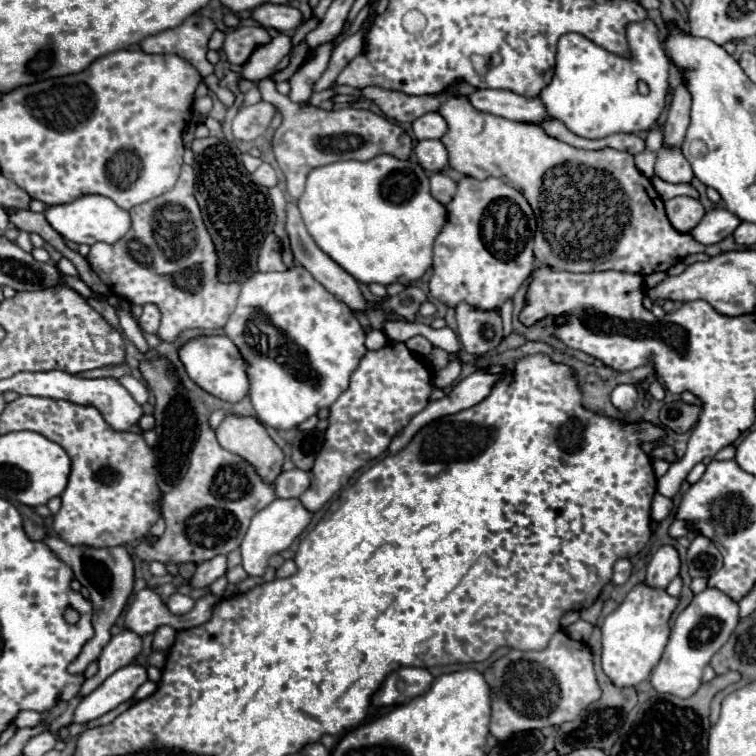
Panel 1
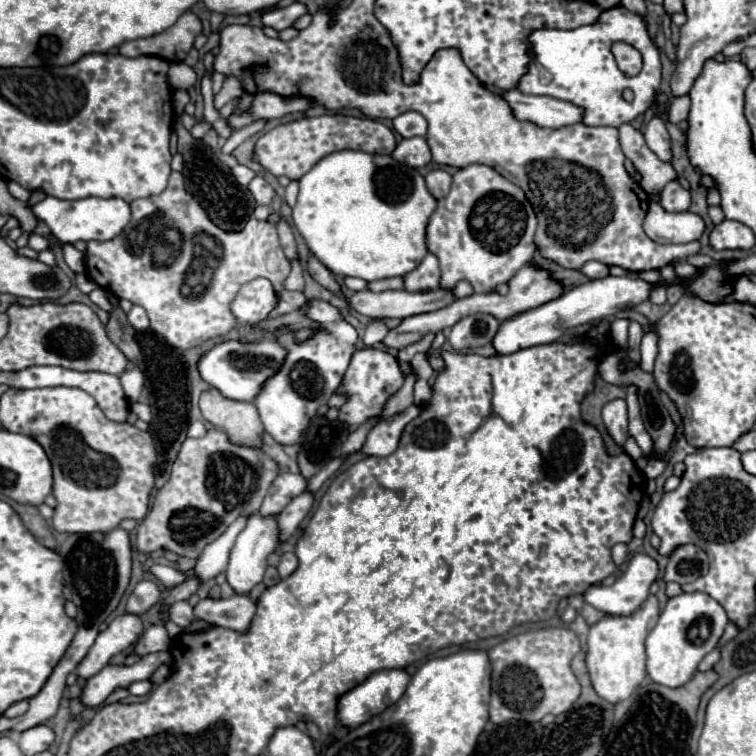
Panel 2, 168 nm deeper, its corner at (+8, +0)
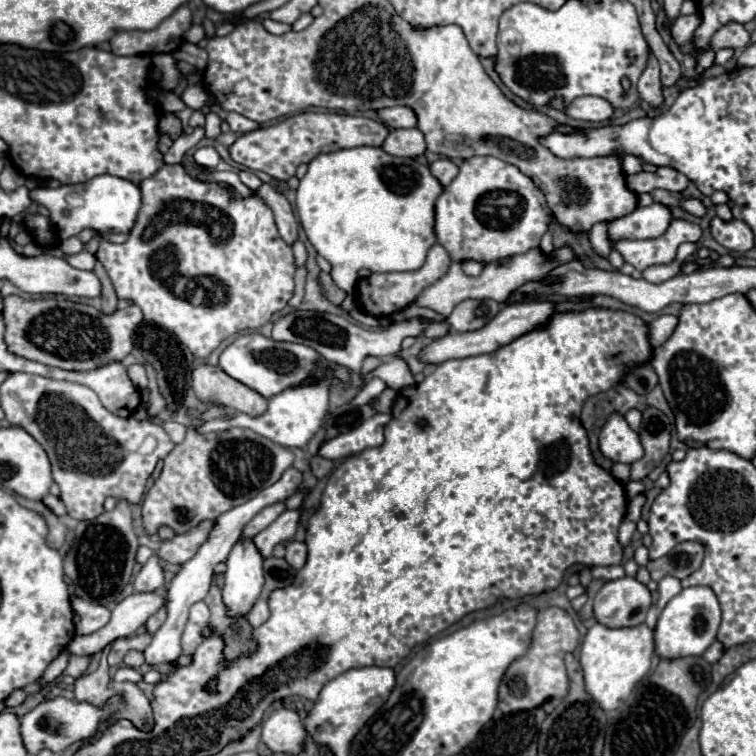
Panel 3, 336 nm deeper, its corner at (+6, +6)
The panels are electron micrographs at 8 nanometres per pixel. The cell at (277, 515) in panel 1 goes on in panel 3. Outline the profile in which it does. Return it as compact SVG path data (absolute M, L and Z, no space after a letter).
M240 538L234 544L228 560L228 580L222 588L224 604L230 616L244 616L254 606L264 584L264 558L252 538Z

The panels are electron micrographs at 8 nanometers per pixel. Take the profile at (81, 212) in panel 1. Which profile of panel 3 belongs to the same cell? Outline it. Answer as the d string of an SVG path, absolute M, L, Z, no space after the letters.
M102 174L92 178L86 184L72 184L72 186L58 186L58 188L34 188L30 190L32 202L46 206L50 212L52 226L56 228L56 238L60 242L68 240L70 236L78 236L84 228L92 228L100 234L126 234L134 226L134 218L140 208L140 188L128 180Z

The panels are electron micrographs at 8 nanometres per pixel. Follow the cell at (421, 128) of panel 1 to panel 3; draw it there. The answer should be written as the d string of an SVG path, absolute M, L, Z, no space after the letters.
M394 106L394 108L382 108L378 110L380 120L392 130L392 128L414 128L418 118L412 108L408 106Z

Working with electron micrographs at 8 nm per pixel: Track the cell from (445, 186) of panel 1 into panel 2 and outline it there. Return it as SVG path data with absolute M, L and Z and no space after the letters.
M432 170L426 174L426 186L434 198L444 198L450 192L452 176L446 170Z

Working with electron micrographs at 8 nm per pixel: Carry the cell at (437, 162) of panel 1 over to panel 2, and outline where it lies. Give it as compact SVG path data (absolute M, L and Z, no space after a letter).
M422 136L404 138L402 142L398 142L398 146L394 148L394 152L390 156L394 160L398 160L400 164L408 164L412 168L422 168L432 160L426 138L422 138Z

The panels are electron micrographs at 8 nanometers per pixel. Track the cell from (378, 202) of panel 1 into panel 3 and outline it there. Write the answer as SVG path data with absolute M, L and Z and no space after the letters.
M360 146L328 154L318 154L310 164L306 176L300 180L296 194L296 210L302 228L320 256L332 264L332 278L336 286L346 292L354 290L356 272L366 268L370 272L406 272L418 270L424 264L426 252L434 238L434 202L442 194L440 182L430 174L428 166L414 158L396 158L382 148Z

